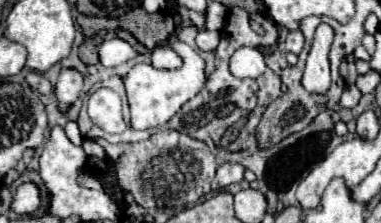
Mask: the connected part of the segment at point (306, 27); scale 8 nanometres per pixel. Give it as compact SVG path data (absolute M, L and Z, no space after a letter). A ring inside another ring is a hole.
M309 16L309 18L305 18L305 20L301 22L301 32L303 32L303 36L305 36L305 44L313 44L315 30L317 30L317 26L319 26L321 22L329 24L331 28L333 28L333 26L339 26L337 22L327 22L327 18L319 18L319 16Z

